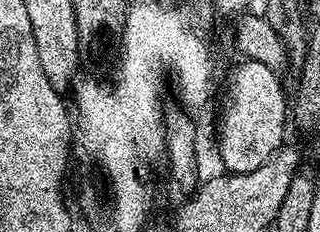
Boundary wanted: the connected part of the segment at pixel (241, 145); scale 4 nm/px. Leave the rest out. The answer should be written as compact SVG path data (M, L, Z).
M244 59L240 68L227 76L227 90L223 98L219 156L228 173L257 170L271 155L284 147L283 127L289 124L289 98L283 94L280 73L261 62Z

